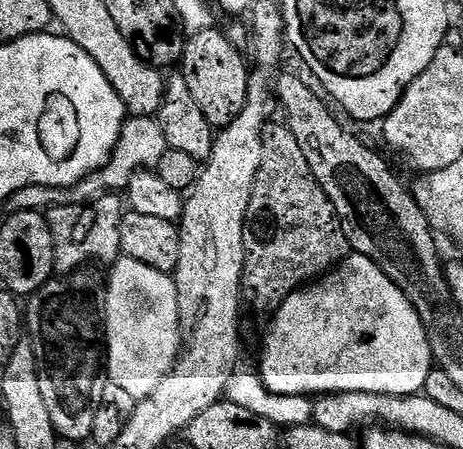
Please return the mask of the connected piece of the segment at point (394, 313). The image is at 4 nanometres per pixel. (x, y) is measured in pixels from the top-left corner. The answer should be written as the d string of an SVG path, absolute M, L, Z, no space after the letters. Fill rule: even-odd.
M344 257L329 275L290 293L274 310L273 317L275 322L263 341L263 354L257 366L259 378L271 393L285 396L357 392L413 396L423 393L425 379L429 379L433 368L431 340L413 303L409 303L394 281L369 258Z

